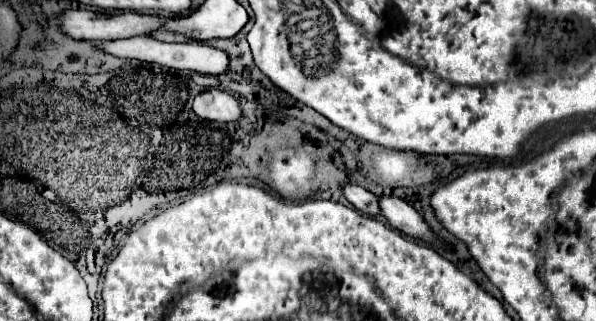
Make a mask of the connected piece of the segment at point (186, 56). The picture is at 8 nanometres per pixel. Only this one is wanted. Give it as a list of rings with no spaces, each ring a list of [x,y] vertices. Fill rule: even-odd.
[[[134,36],[134,38],[126,38],[126,40],[106,40],[106,42],[92,42],[92,46],[98,46],[98,50],[102,50],[104,54],[116,56],[116,58],[128,58],[128,60],[140,60],[140,62],[154,62],[160,64],[164,68],[174,68],[174,70],[190,70],[190,72],[200,72],[200,74],[212,74],[212,76],[220,76],[228,70],[230,66],[230,58],[226,52],[218,50],[218,48],[210,48],[206,44],[200,42],[184,42],[184,44],[166,44],[154,38],[146,38],[146,36]]]

